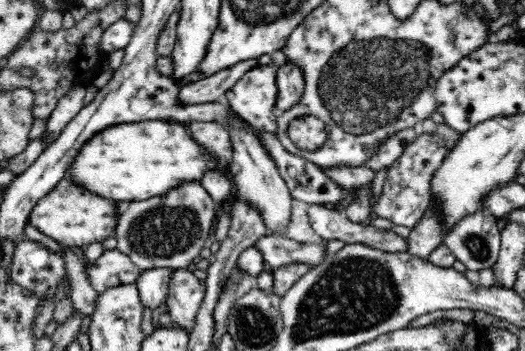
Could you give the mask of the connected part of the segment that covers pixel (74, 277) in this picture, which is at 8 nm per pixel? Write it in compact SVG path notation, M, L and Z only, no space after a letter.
M63 248L63 251L60 252L60 256L64 259L65 275L69 280L68 296L73 302L74 309L82 315L82 318L86 315L92 316L99 294L90 284L90 275L78 256L70 251L70 248Z

